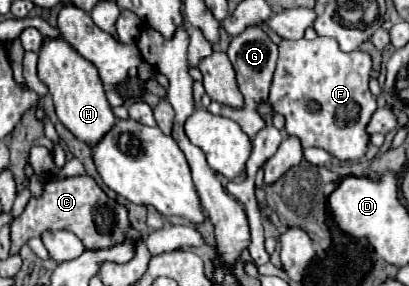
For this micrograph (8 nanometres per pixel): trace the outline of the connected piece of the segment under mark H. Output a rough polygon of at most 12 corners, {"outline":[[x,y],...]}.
{"outline":[[45,39],[39,79],[83,143],[115,125],[97,69],[65,39]]}

